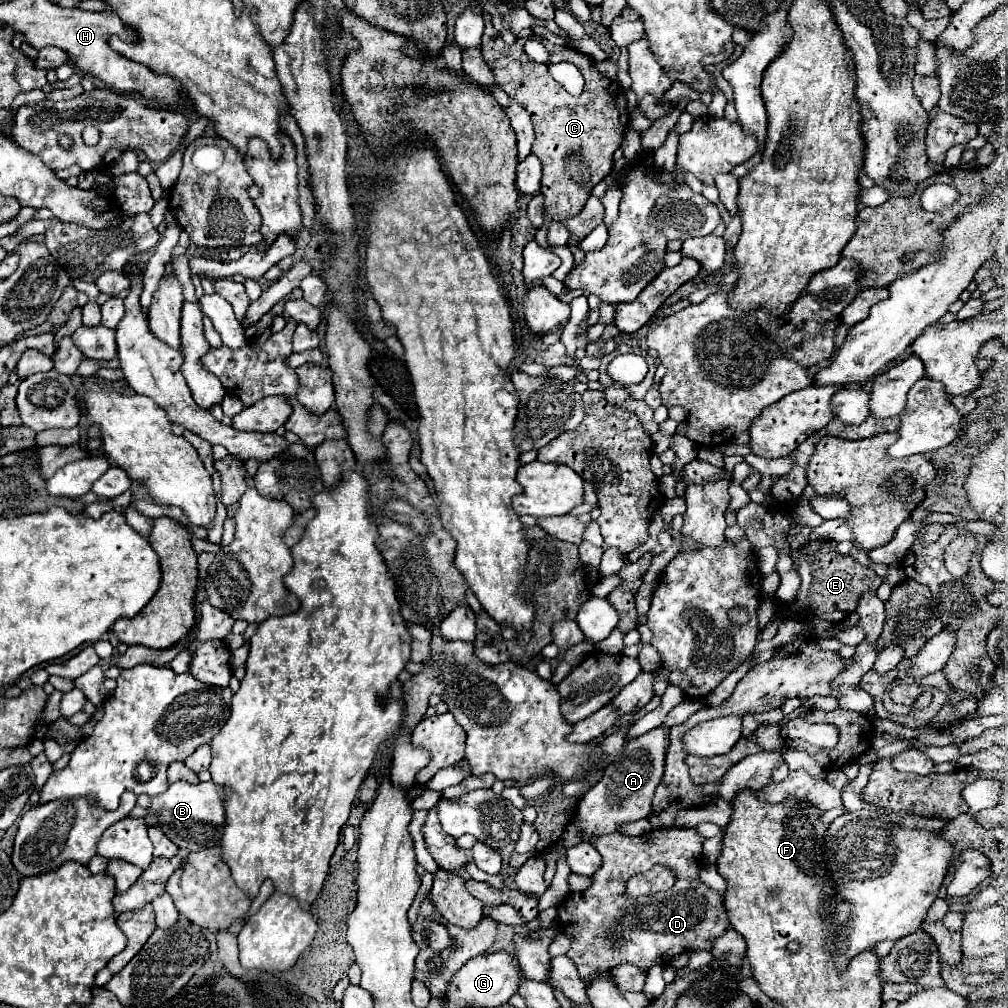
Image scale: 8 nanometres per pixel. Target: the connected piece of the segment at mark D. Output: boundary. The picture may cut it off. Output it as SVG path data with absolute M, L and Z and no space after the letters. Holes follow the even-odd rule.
M659 828L659 830L651 830L649 834L641 834L637 838L613 832L605 836L593 836L589 840L595 846L595 850L603 856L603 866L591 876L593 882L587 890L571 892L557 908L559 922L563 924L561 928L573 942L567 956L577 966L581 980L589 984L595 978L595 974L601 972L603 968L609 970L623 962L631 962L641 970L649 970L653 964L661 964L661 966L669 964L671 958L681 952L697 952L697 950L709 952L713 940L731 928L731 920L723 906L723 898L715 894L715 890L709 890L709 886L701 884L697 876L703 840L705 838L701 838L693 828ZM655 864L669 866L669 870L675 872L677 878L675 886L669 888L667 892L659 892L653 896L643 896L635 900L627 898L623 894L627 878L643 870L651 870Z

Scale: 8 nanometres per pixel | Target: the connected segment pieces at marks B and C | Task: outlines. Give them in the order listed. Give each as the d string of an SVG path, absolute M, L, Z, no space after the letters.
M175 782L163 794L153 798L145 822L149 826L159 826L179 848L189 848L191 852L213 848L219 846L223 838L225 800L225 788L217 786L215 782L199 782L195 786L187 782Z
M483 16L483 20L485 34L481 52L487 66L493 70L495 84L505 90L511 100L521 100L535 126L533 154L543 162L541 194L545 196L545 208L555 220L571 218L583 208L591 188L599 184L611 170L613 152L621 146L629 122L625 90L601 74L587 54L569 50L565 46L555 46L555 50L551 50L551 62L575 62L585 76L583 94L573 98L559 82L551 78L545 64L535 64L527 58L523 47L525 40L531 37L518 38L513 46L507 46L493 30L491 18Z

